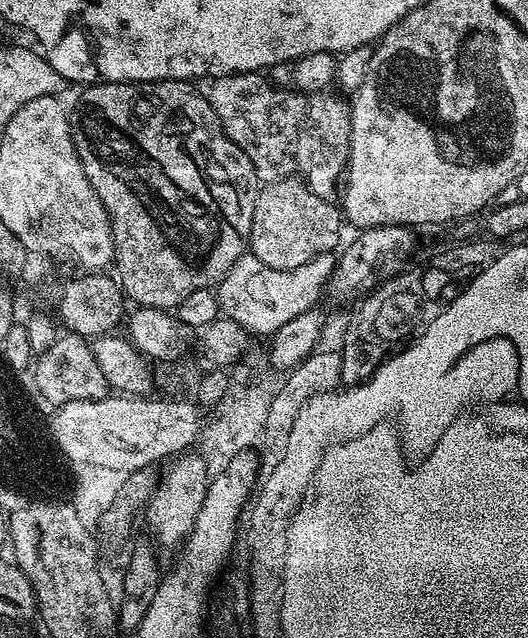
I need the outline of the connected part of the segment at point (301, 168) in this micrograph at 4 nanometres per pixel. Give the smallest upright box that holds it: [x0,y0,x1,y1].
[205,71,351,200]

